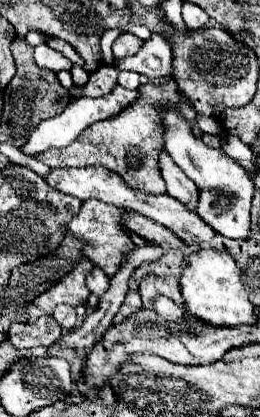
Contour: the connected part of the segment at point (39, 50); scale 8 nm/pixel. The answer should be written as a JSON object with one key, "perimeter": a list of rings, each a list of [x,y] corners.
{"perimeter":[[[37,45],[35,47],[35,63],[43,69],[51,69],[51,71],[69,71],[73,67],[73,63],[69,59],[65,59],[59,51],[51,49],[49,45]]]}

